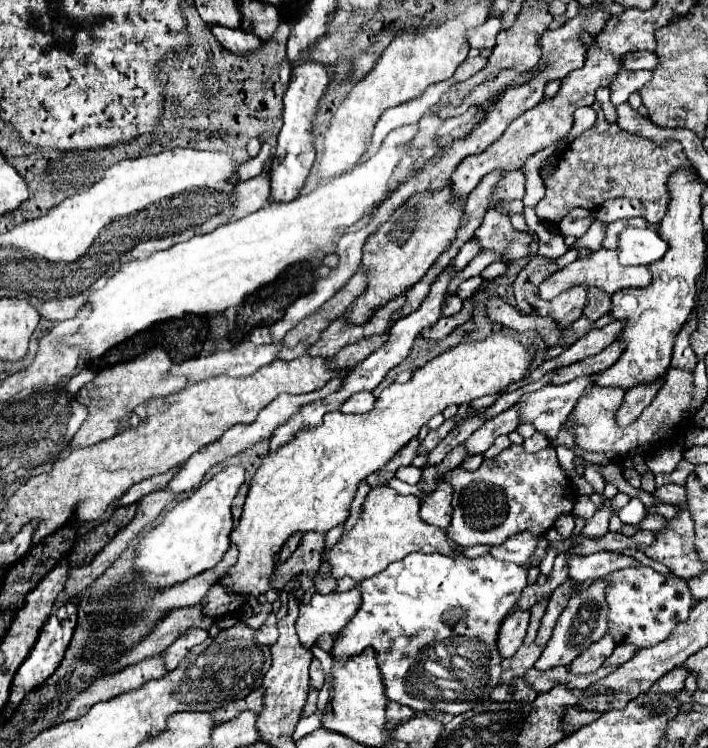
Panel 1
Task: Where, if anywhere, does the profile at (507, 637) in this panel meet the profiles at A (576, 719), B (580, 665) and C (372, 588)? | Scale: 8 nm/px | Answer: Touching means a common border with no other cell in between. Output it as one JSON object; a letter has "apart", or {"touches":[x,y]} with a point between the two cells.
{"A":"apart","B":"apart","C":{"touches":[496,638]}}

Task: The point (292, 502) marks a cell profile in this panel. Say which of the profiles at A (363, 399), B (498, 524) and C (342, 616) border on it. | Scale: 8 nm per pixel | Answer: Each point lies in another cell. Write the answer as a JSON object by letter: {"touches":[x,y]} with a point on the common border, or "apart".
{"A":{"touches":[359,413]},"B":"apart","C":"apart"}

